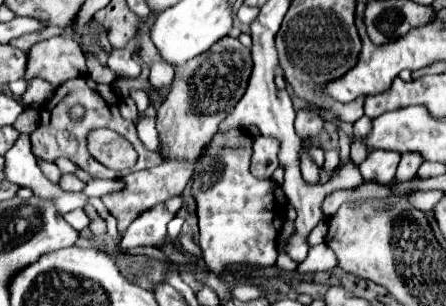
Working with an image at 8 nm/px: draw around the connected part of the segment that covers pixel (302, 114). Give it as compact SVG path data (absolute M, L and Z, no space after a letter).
M297 111L297 119L295 119L295 131L297 135L305 141L305 139L315 139L323 129L323 119L315 113L315 111Z

